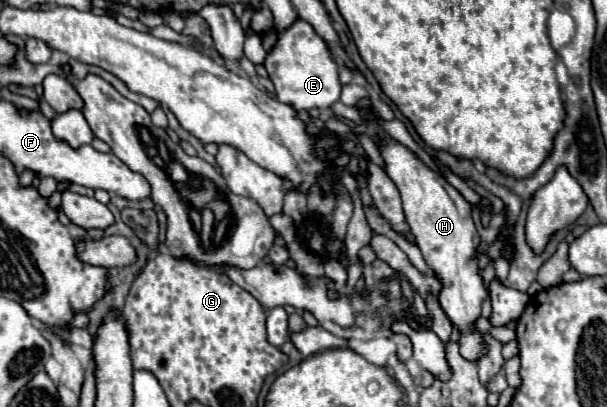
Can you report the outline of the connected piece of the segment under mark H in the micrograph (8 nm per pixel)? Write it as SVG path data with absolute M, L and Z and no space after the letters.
M385 142L379 144L379 150L387 164L387 176L401 192L407 224L411 226L417 246L427 266L441 282L439 304L453 328L459 330L459 352L465 360L477 362L487 354L487 342L483 340L483 334L475 330L475 322L481 316L481 304L487 298L487 288L477 266L477 248L481 238L471 216L473 206L445 178L429 170L407 146Z

